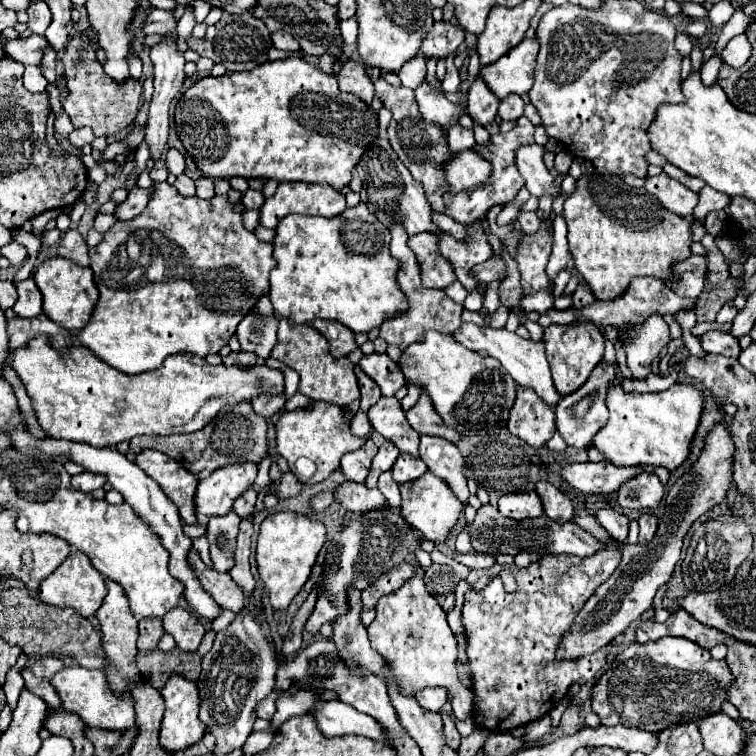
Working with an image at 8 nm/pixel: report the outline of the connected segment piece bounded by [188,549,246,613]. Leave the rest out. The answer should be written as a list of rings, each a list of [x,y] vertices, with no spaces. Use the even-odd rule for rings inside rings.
[[[192,549],[192,553],[188,553],[188,563],[192,563],[192,571],[196,571],[198,575],[198,581],[202,585],[202,589],[206,589],[206,593],[210,593],[218,605],[238,613],[246,607],[246,597],[244,593],[240,591],[240,587],[230,579],[228,573],[216,573],[212,569],[208,569],[198,551]]]

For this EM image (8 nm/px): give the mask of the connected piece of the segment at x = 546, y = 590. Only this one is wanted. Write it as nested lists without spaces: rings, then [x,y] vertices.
[[[610,541],[602,545],[600,553],[590,557],[544,557],[540,561],[540,565],[546,569],[544,579],[538,579],[538,561],[524,569],[512,565],[510,571],[518,585],[514,593],[504,591],[504,583],[500,579],[500,571],[508,569],[504,565],[496,563],[486,571],[472,571],[466,577],[470,585],[482,575],[490,577],[490,583],[482,591],[470,589],[466,593],[466,603],[462,609],[462,621],[468,637],[466,653],[472,665],[474,711],[482,719],[482,723],[476,721],[478,727],[498,733],[528,725],[554,709],[568,693],[572,683],[586,683],[598,675],[612,649],[610,643],[588,657],[580,657],[580,661],[556,661],[554,655],[556,645],[560,645],[560,637],[568,631],[568,625],[572,625],[576,613],[592,597],[596,587],[614,573],[616,565],[620,565],[620,557],[620,543]]]

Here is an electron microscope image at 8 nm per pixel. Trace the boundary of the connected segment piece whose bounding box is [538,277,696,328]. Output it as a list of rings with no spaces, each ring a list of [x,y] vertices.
[[[634,277],[628,285],[628,289],[624,291],[624,295],[612,299],[612,301],[594,301],[582,309],[566,309],[566,311],[556,311],[556,309],[550,309],[546,315],[542,315],[538,319],[538,323],[543,328],[552,325],[552,323],[572,323],[576,317],[582,317],[582,319],[590,319],[590,321],[596,321],[598,327],[604,327],[604,325],[636,325],[636,323],[642,323],[644,317],[650,317],[654,313],[658,315],[674,315],[676,311],[680,309],[694,309],[696,305],[696,299],[690,299],[690,297],[678,297],[672,289],[668,289],[660,279],[654,279],[654,277]]]

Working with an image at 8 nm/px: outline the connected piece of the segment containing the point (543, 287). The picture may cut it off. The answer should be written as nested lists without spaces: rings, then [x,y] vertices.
[[[540,219],[536,235],[522,235],[516,247],[516,263],[522,277],[522,293],[534,295],[538,291],[552,291],[554,281],[546,275],[546,261],[552,249],[552,229],[546,219]]]

